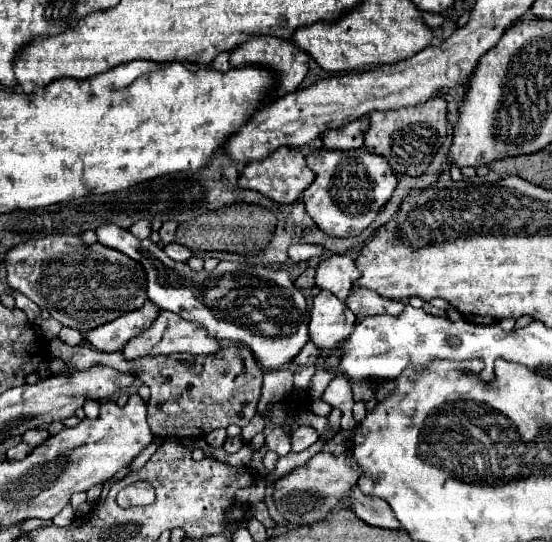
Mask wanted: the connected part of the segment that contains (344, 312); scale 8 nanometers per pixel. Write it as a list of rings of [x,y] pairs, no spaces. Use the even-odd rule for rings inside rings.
[[[321,291],[313,299],[309,337],[321,349],[335,349],[341,339],[351,335],[355,325],[355,315],[345,303],[341,303],[331,291]]]

